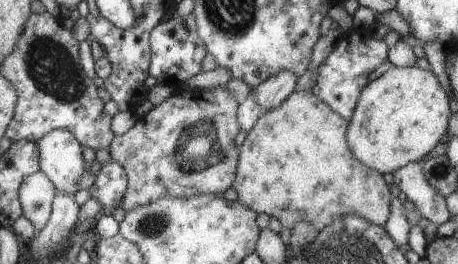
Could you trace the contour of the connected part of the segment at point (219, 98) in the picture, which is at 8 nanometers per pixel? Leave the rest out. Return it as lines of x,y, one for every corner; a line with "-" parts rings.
224,84
208,89
176,90
162,103
152,106
147,114
136,118
134,125
125,133
116,134
106,150
111,161
121,165
127,175
127,186
120,202
125,213
164,194
175,198
200,194
222,195
234,179
237,164
238,147
234,145
234,136
239,131
236,124
238,105

